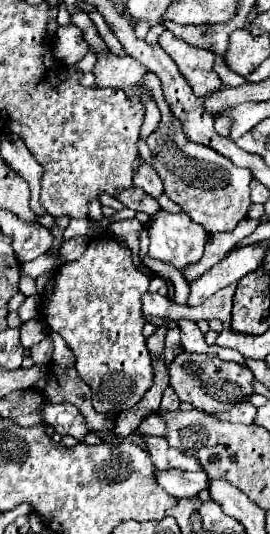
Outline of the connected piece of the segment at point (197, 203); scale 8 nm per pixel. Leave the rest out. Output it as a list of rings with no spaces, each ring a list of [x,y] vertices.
[[[149,72],[149,76],[143,78],[143,84],[149,84],[149,90],[153,92],[153,98],[157,100],[157,106],[161,110],[159,128],[147,138],[147,146],[153,152],[157,172],[165,184],[165,194],[207,232],[231,232],[237,226],[237,222],[247,216],[247,210],[251,206],[251,172],[247,168],[237,168],[231,160],[227,160],[213,148],[191,142],[181,132],[179,120],[171,114],[161,84],[153,72]]]

